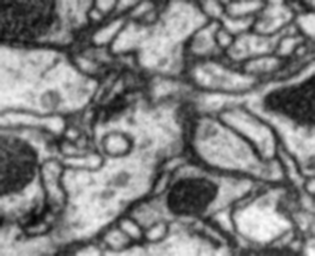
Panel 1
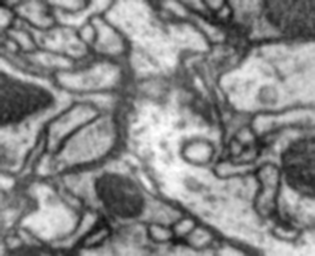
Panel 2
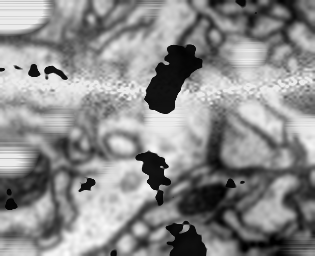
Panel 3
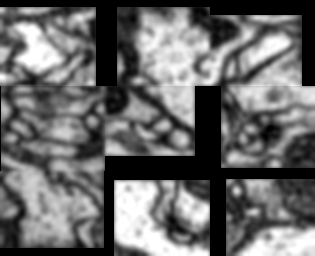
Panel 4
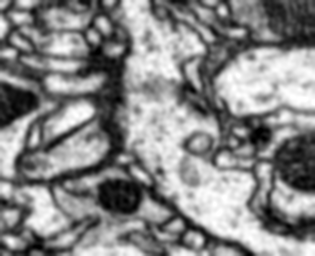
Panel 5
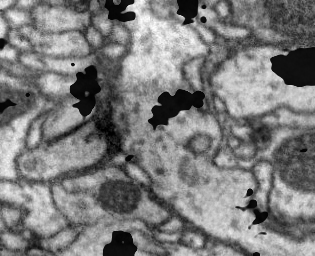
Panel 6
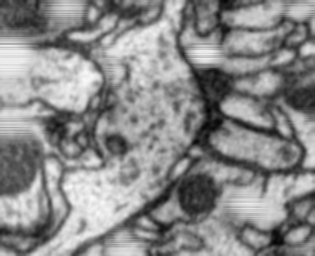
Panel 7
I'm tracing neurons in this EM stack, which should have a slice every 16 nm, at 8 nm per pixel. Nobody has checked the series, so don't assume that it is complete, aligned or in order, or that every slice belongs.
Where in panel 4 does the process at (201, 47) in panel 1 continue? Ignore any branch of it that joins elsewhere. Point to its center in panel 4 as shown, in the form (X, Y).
(5, 209)

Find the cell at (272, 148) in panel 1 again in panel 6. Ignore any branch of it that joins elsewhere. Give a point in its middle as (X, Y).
(70, 114)

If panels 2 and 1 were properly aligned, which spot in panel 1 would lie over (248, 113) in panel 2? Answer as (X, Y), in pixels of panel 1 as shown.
(69, 114)

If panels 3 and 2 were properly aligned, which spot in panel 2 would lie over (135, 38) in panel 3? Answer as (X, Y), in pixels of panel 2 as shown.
(176, 31)

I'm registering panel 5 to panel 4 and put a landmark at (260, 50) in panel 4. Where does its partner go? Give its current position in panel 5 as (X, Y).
(64, 121)

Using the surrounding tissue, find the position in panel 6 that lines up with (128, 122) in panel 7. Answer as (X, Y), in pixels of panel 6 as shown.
(185, 123)

